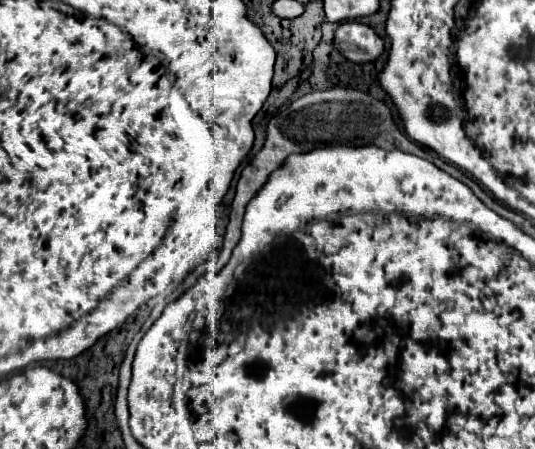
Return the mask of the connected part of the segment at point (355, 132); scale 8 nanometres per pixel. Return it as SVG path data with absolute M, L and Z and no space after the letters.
M336 86L330 90L316 90L310 94L304 94L296 102L292 102L286 110L280 110L270 122L268 122L268 136L262 146L262 150L256 154L256 158L242 170L242 176L238 180L236 196L232 202L232 212L230 212L230 222L226 226L226 236L224 244L220 250L220 262L222 266L228 262L234 246L240 240L240 228L244 220L244 210L246 204L256 196L256 192L266 184L268 176L278 170L284 160L290 154L300 154L300 152L310 152L314 148L326 146L326 144L338 144L346 142L348 146L368 146L376 144L382 150L402 150L410 152L414 156L420 156L424 160L430 160L434 166L440 168L440 162L444 162L436 152L412 142L394 122L394 116L390 114L390 108L376 100L374 96L348 88L348 86Z

